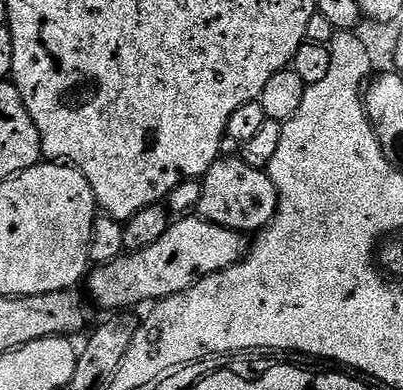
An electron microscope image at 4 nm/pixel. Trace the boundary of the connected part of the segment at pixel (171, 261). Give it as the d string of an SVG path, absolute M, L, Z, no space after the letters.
M192 216L192 218L183 218L180 222L172 221L167 227L167 231L159 237L151 246L142 246L139 250L125 252L120 258L112 262L104 262L96 265L90 271L89 277L86 279L86 293L91 293L90 301L100 306L106 312L127 312L131 306L139 306L142 302L146 304L154 304L162 299L180 294L186 290L193 288L193 284L197 284L201 279L213 276L217 272L221 272L225 268L229 268L233 264L237 264L247 255L249 242L240 231L230 230L224 226L218 226L212 222L206 222L203 218Z

